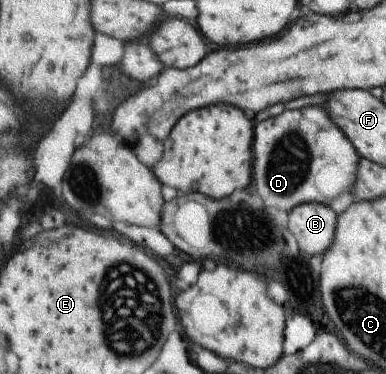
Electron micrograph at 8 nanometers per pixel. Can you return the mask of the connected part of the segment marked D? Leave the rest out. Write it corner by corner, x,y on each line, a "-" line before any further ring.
318,105
318,106
308,106
305,108
300,108
298,111
284,111
282,115
278,115
278,117
270,117
270,119
266,119
266,121
262,121
262,123
258,123
258,131
256,131
256,135
254,135
254,183
256,183
256,191
258,195
260,195
261,199
264,201
264,207
276,207
278,209
284,210
287,213
290,213
294,208
297,207
297,205
308,203
308,202
320,202
323,204
328,204
332,199
336,199
336,197
340,197
340,195
344,195
344,193
350,193
352,197
354,195
351,193
351,189
355,186
356,180
357,180
357,169
359,166
359,163
361,162
361,157
358,153
357,147
354,147
354,144
350,139
348,139
348,136
341,130
341,127
338,127
338,124
329,116
329,109
325,109
325,105

